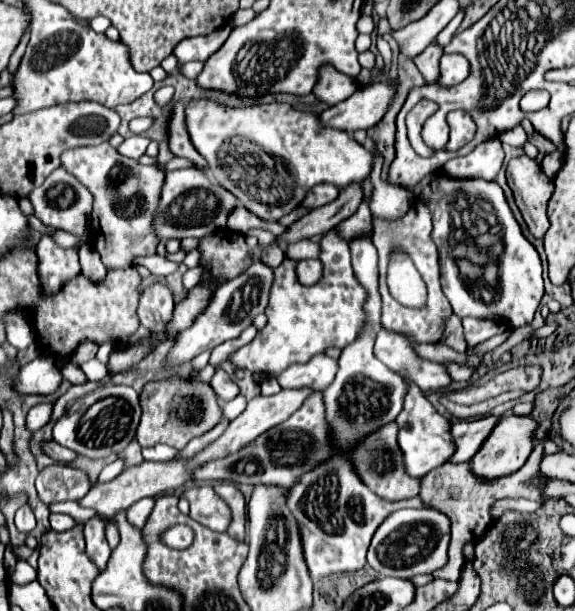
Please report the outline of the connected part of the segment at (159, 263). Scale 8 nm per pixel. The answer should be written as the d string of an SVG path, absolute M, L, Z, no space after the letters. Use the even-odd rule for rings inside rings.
M146 256L146 258L136 258L134 262L138 262L138 264L142 264L142 266L146 266L154 276L168 276L168 274L172 274L172 272L176 272L178 270L178 262L174 262L174 266L166 266L166 258L164 256Z

